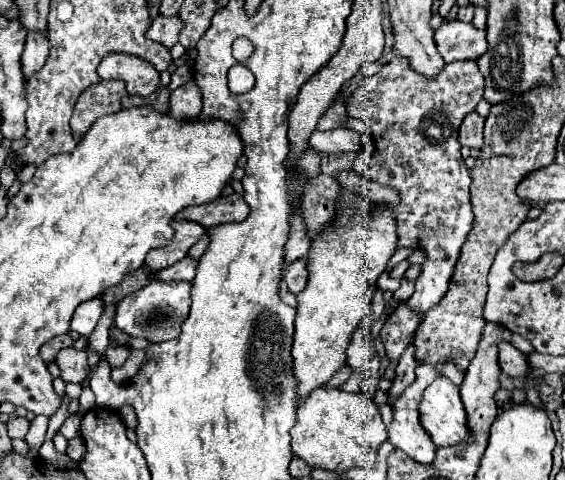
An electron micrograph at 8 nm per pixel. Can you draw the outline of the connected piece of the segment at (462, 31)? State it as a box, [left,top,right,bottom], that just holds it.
[435,22,489,62]

